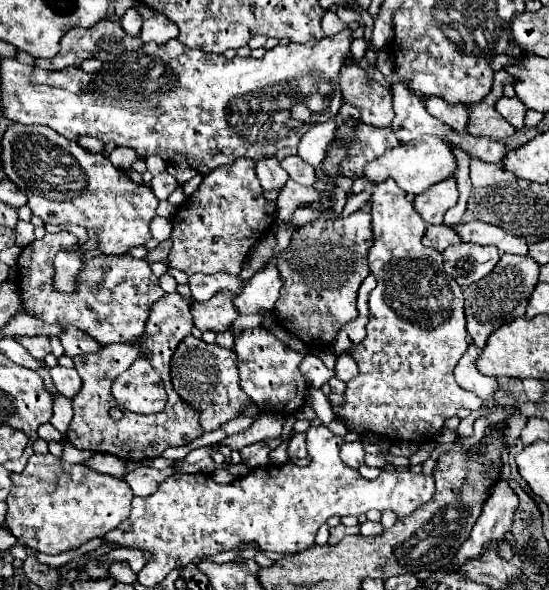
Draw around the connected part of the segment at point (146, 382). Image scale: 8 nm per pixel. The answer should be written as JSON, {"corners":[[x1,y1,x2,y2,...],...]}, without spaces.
{"corners":[[148,359,136,361,136,389,112,389,120,407,134,413,158,413,166,405,164,385]]}

